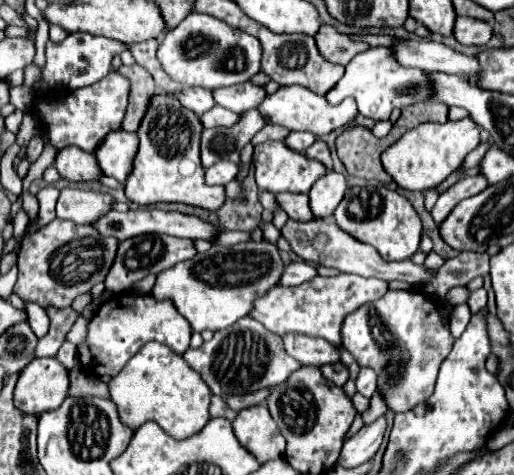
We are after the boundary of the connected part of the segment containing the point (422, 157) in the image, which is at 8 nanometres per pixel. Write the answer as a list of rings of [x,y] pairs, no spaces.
[[[470,119],[446,121],[446,123],[422,123],[412,131],[404,133],[388,151],[382,155],[386,173],[396,181],[398,187],[408,191],[428,191],[438,187],[452,171],[456,171],[464,157],[480,143],[480,127]]]

